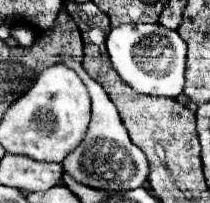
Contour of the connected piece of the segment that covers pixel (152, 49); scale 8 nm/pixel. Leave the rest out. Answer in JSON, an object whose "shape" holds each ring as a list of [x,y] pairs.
{"shape":[[[130,23],[112,27],[106,39],[112,67],[116,73],[136,91],[148,91],[148,95],[158,97],[178,97],[184,89],[184,69],[186,69],[186,43],[172,29],[160,23]]]}

